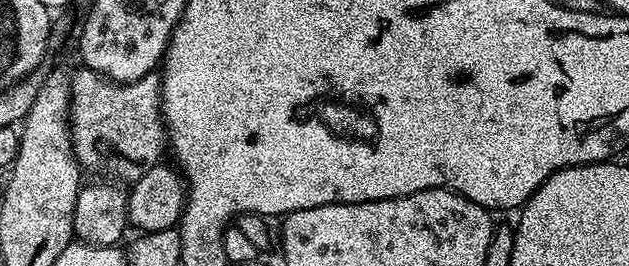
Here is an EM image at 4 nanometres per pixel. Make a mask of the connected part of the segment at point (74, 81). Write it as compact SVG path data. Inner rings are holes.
M80 67L79 72L71 72L71 147L75 149L75 159L84 173L92 172L92 177L106 178L111 182L134 182L164 159L167 143L167 125L163 123L163 98L161 95L161 76L153 71L145 78L128 84L118 84L107 80L91 69Z

